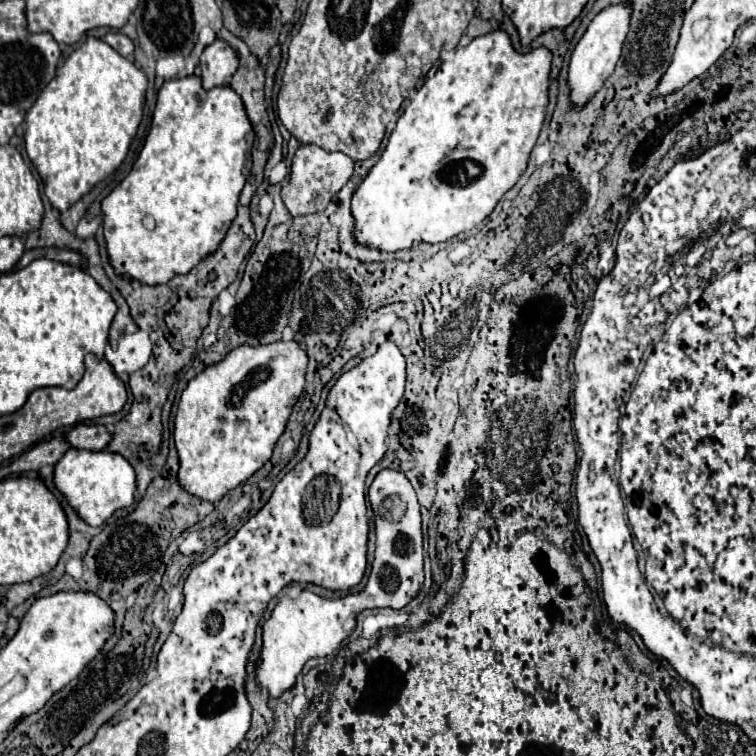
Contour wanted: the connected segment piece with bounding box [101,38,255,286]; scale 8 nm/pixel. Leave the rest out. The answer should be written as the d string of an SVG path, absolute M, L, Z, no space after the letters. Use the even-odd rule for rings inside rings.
M217 38L201 54L201 78L177 78L167 80L161 86L151 120L153 126L147 134L143 150L139 152L125 180L101 202L107 254L111 266L119 276L135 278L141 284L149 286L165 284L173 276L185 274L195 268L205 256L209 256L209 252L215 252L217 244L221 244L221 240L225 238L225 232L237 216L239 192L243 190L251 170L251 146L255 138L241 98L227 86L235 70L237 56L233 48ZM145 216L151 216L155 220L153 228L145 226Z

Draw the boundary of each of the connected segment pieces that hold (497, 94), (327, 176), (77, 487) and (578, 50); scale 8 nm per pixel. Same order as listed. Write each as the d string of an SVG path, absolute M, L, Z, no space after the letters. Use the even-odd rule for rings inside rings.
M501 30L475 38L469 46L451 54L449 60L443 60L435 76L407 104L379 162L353 192L355 242L381 252L399 252L409 250L413 242L437 244L479 226L527 168L545 118L549 70L551 52L547 48L517 54L509 36Z
M301 144L291 162L289 182L283 184L283 190L281 190L281 196L289 214L295 218L295 216L305 216L305 214L325 210L331 198L347 184L351 174L353 174L353 160L347 154L327 152L315 144Z
M67 450L67 454L55 464L53 484L63 494L67 504L77 512L77 516L81 516L81 520L85 520L89 526L101 526L115 510L129 508L135 502L133 466L121 454L109 450Z
M615 4L601 10L589 24L579 44L575 46L571 62L569 62L569 72L567 72L569 100L575 110L585 108L585 104L589 104L589 100L593 100L593 96L601 90L603 82L613 74L615 64L621 56L621 46L629 32L629 16L631 16L629 4Z

